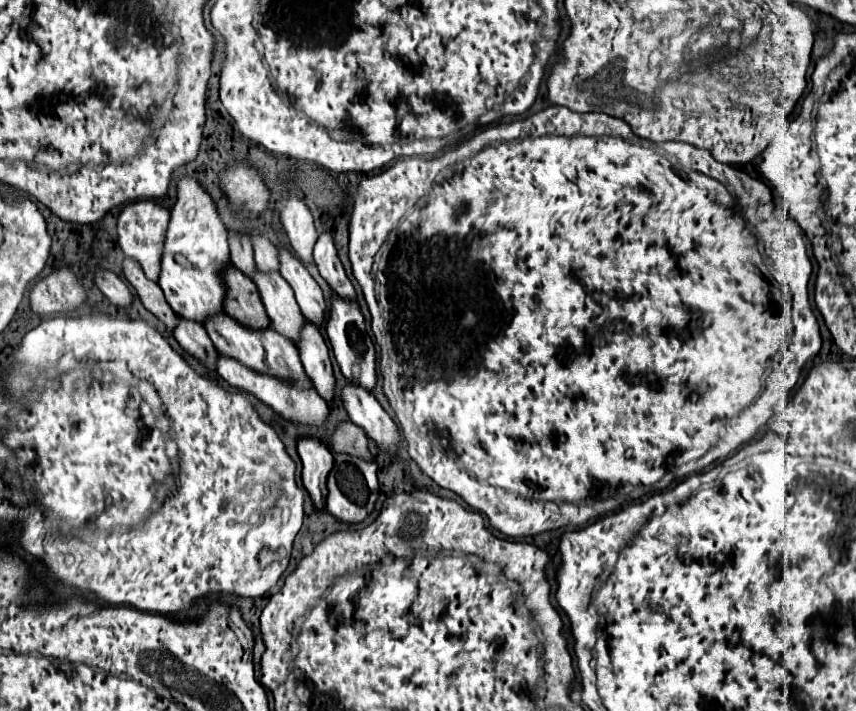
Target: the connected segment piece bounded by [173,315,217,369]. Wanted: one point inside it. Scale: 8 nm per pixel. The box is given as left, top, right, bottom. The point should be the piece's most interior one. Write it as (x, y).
(189, 334)

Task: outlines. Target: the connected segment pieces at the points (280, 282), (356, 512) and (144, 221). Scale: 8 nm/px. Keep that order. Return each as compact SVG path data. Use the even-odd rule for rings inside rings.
M255 269L255 277L251 279L259 289L261 301L265 305L273 329L277 329L287 339L297 341L299 327L305 321L289 283L279 273L263 273L261 269Z
M347 453L333 455L333 469L327 475L327 499L325 499L325 507L333 517L345 523L359 523L373 511L377 495L379 495L379 483L377 483L375 461L351 457Z
M139 199L127 203L117 219L117 233L119 233L119 245L127 257L133 257L143 273L157 281L159 277L159 263L161 263L161 251L163 251L163 237L169 223L169 209L157 201L151 199Z

